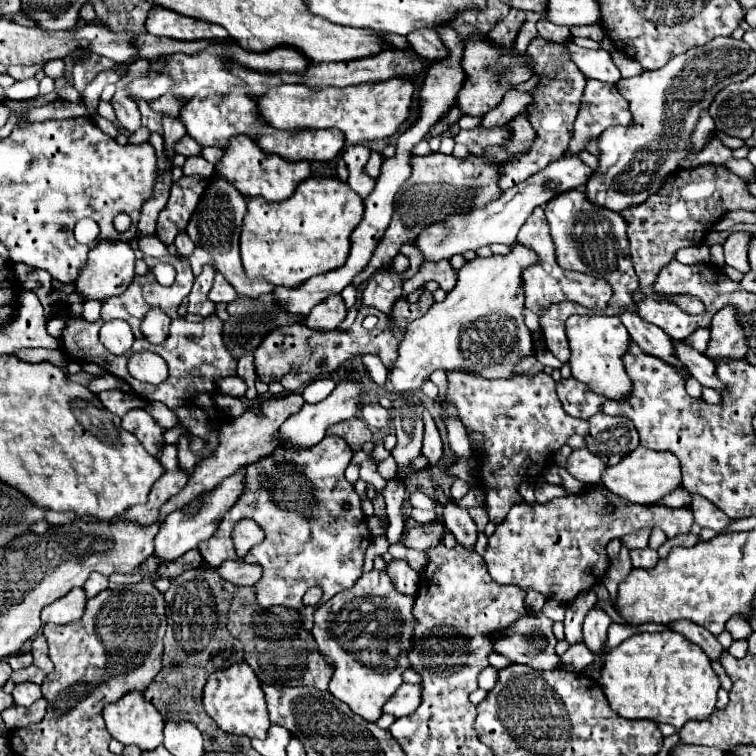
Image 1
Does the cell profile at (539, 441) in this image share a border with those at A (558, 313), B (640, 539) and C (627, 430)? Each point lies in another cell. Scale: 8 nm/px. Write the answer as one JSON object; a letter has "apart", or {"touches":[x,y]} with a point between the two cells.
{"A":"apart","B":"apart","C":{"touches":[588,428]}}

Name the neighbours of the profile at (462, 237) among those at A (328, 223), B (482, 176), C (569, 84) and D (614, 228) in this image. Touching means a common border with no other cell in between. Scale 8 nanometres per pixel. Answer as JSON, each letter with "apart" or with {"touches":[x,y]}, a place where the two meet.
{"A":"apart","B":{"touches":[458,214]},"C":{"touches":[535,173]},"D":{"touches":[561,193]}}

